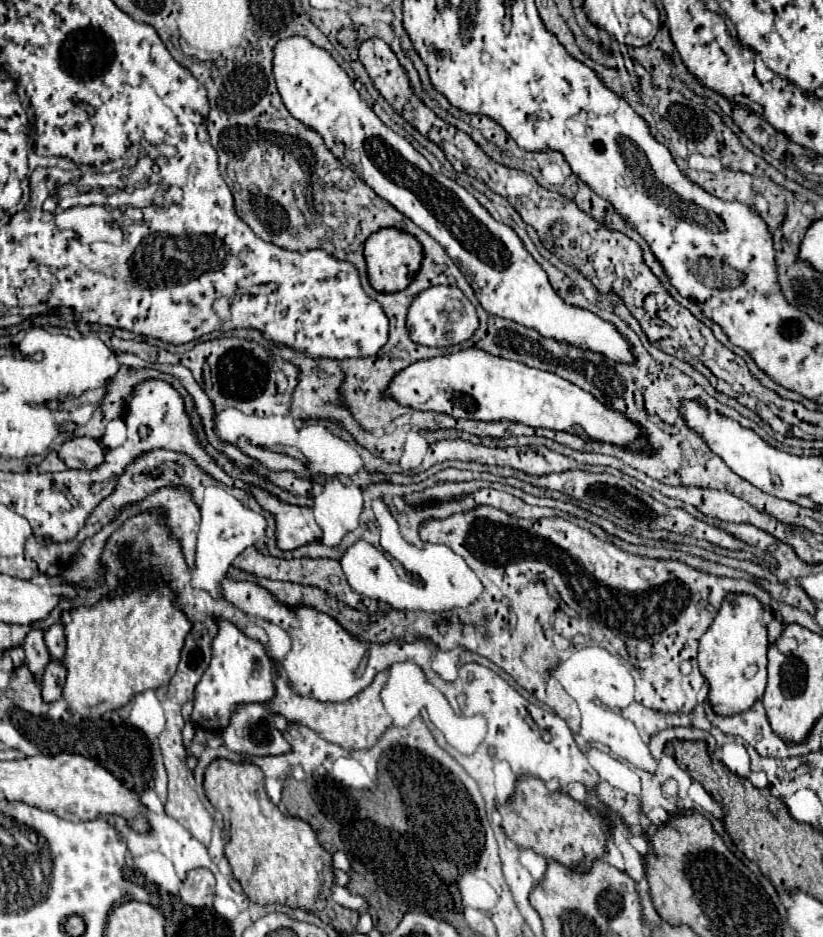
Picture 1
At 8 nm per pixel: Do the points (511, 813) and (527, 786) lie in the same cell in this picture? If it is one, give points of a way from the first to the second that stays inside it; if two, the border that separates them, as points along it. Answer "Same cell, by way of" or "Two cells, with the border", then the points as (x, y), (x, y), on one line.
Same cell, by way of (514, 808), (518, 790)

